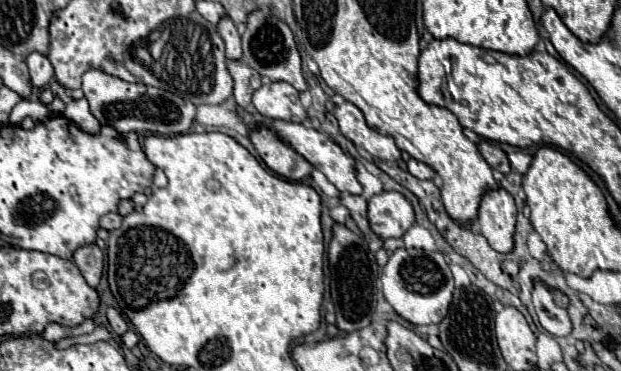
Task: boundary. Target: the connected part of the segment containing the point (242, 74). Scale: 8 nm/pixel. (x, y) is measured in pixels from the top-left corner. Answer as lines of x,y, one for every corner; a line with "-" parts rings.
228,60
228,72
234,78
234,98
242,108
246,108
254,90
260,88
260,76
242,60

